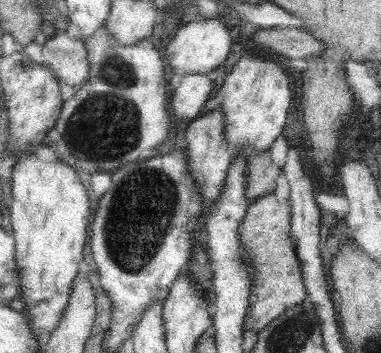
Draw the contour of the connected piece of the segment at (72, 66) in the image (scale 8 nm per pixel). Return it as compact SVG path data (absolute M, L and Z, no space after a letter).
M56 31L42 44L41 55L58 82L77 88L87 82L89 61L82 39L73 40L66 32Z

